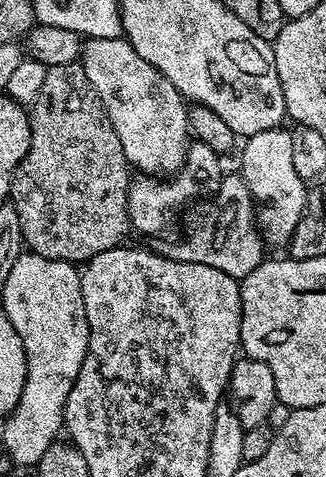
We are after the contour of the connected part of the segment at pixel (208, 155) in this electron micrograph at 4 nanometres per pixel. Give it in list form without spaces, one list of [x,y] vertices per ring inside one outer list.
[[[193,141],[188,147],[188,156],[183,166],[171,180],[161,180],[156,176],[136,176],[128,183],[127,216],[131,229],[146,235],[156,236],[168,226],[172,210],[187,202],[188,198],[195,199],[196,193],[208,196],[220,187],[222,169],[220,170],[221,155],[214,152],[206,144]]]

